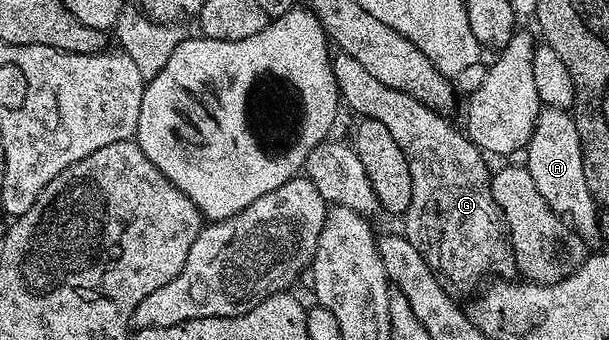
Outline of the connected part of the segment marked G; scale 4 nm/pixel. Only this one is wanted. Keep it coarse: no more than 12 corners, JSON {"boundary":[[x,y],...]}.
{"boundary":[[331,60],[340,100],[411,171],[403,235],[438,278],[516,270],[486,154],[458,126]]}

